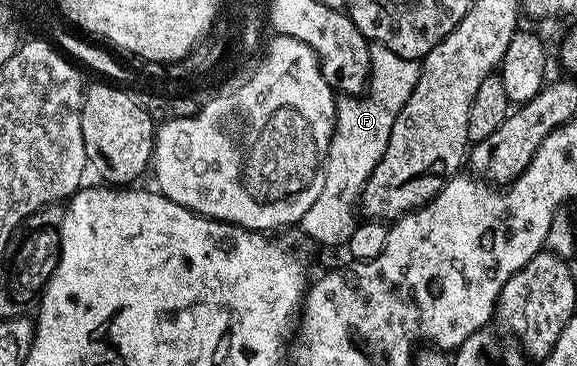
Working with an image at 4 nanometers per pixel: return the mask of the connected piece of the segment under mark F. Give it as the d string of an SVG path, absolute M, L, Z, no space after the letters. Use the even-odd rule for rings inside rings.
M373 44L369 50L369 87L367 94L341 96L337 101L337 117L331 134L331 142L325 159L325 181L319 198L315 198L311 210L303 214L299 228L317 244L325 248L348 245L351 234L359 223L358 208L361 192L371 170L379 166L383 150L391 138L391 126L399 118L399 110L411 98L415 82L419 82L421 65L416 60L399 58L382 44Z

